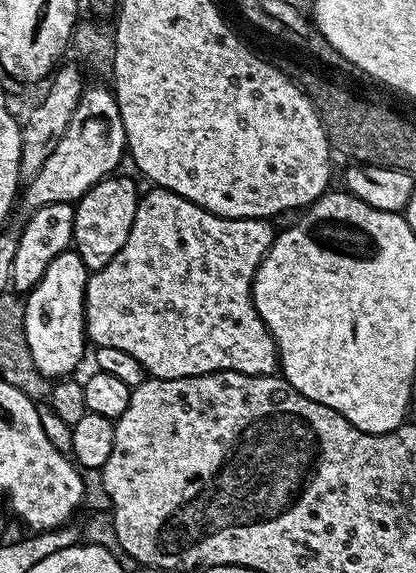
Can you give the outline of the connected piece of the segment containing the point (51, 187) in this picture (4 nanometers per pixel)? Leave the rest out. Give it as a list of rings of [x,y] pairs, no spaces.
[[[86,87],[85,92],[81,95],[81,105],[75,110],[63,138],[59,138],[59,146],[55,146],[51,158],[47,158],[47,162],[43,162],[43,170],[39,170],[39,174],[35,174],[35,178],[24,185],[23,200],[25,196],[26,206],[29,207],[29,210],[36,210],[42,208],[44,204],[73,204],[80,200],[88,188],[94,188],[106,176],[114,175],[120,169],[117,167],[121,164],[121,155],[124,157],[126,152],[123,118],[119,114],[116,96],[108,87]]]

